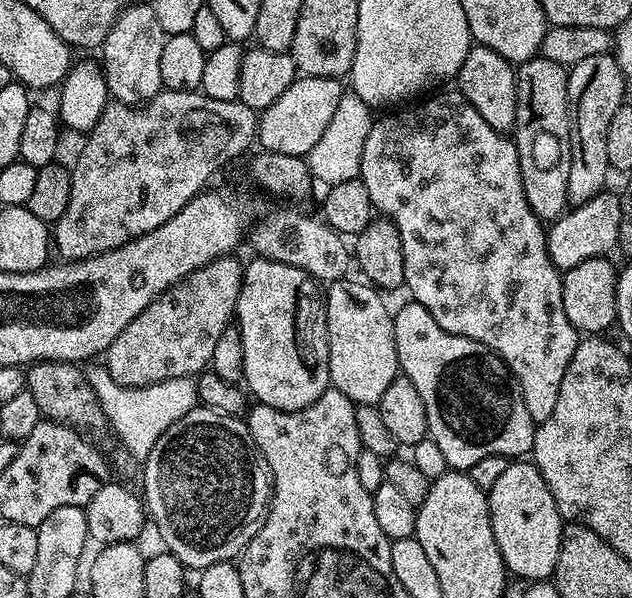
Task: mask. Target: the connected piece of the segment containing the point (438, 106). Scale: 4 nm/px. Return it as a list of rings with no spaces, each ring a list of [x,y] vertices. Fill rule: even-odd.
[[[452,89],[452,91],[448,91],[448,92],[446,92],[446,93],[445,93],[445,95],[436,95],[436,96],[435,96],[435,95],[436,95],[436,94],[433,94],[433,95],[432,95],[432,96],[431,96],[431,97],[428,97],[428,98],[432,98],[432,97],[433,97],[433,99],[428,99],[428,98],[425,98],[425,99],[424,99],[424,100],[423,100],[423,101],[420,101],[420,102],[424,102],[424,101],[425,101],[425,103],[420,103],[420,102],[417,102],[417,103],[416,103],[416,104],[415,104],[415,105],[412,105],[412,106],[416,106],[416,105],[417,105],[417,107],[412,107],[412,108],[410,108],[410,109],[409,109],[409,111],[400,111],[400,110],[404,110],[404,109],[396,109],[396,110],[393,110],[393,111],[392,111],[392,112],[391,112],[391,113],[384,113],[384,114],[381,114],[381,115],[384,115],[384,116],[382,116],[382,117],[381,117],[381,119],[380,119],[380,116],[379,116],[379,118],[377,118],[377,119],[376,119],[376,120],[375,120],[375,122],[373,122],[373,124],[372,124],[372,128],[371,128],[371,129],[370,129],[370,133],[369,133],[369,134],[368,134],[368,136],[367,136],[367,137],[366,137],[366,145],[365,145],[365,146],[364,146],[364,148],[363,148],[363,149],[362,149],[362,161],[361,161],[361,162],[360,162],[360,177],[359,177],[359,178],[360,178],[360,179],[361,179],[361,180],[362,180],[362,182],[364,182],[364,184],[365,184],[365,185],[366,185],[366,189],[367,189],[367,191],[369,191],[369,193],[370,193],[370,201],[371,201],[371,202],[372,202],[372,206],[373,206],[373,208],[375,208],[375,210],[376,210],[376,211],[377,211],[377,212],[379,212],[379,214],[380,214],[380,215],[381,215],[381,216],[383,216],[383,218],[385,218],[385,219],[391,219],[391,220],[392,220],[392,222],[393,222],[393,223],[395,223],[395,225],[396,225],[396,228],[397,228],[397,229],[398,229],[398,233],[399,233],[399,234],[400,234],[400,236],[401,236],[401,237],[402,237],[402,253],[403,253],[403,254],[404,254],[404,287],[405,287],[405,288],[406,288],[406,291],[409,291],[409,293],[410,293],[410,294],[412,294],[412,295],[409,295],[409,296],[411,296],[411,298],[412,298],[412,299],[413,299],[413,300],[415,300],[415,302],[418,302],[418,303],[421,303],[421,305],[423,305],[423,306],[424,306],[424,307],[425,307],[425,309],[427,309],[427,310],[428,310],[428,312],[429,312],[429,313],[430,313],[430,317],[434,317],[434,321],[438,321],[438,325],[442,325],[442,329],[446,329],[446,330],[447,330],[447,331],[449,331],[449,332],[450,332],[450,333],[454,333],[454,334],[455,334],[455,335],[461,335],[461,336],[462,336],[462,337],[470,337],[470,338],[471,338],[471,339],[473,339],[473,340],[474,340],[474,341],[478,341],[478,342],[479,342],[479,343],[481,343],[481,344],[482,344],[482,345],[486,345],[486,346],[487,346],[487,347],[489,347],[489,349],[491,349],[491,350],[492,350],[492,352],[494,352],[494,353],[495,353],[495,355],[496,355],[496,356],[498,356],[498,358],[499,358],[499,359],[500,359],[500,360],[502,360],[502,361],[503,361],[503,363],[505,363],[505,365],[506,365],[506,366],[508,366],[508,370],[509,370],[509,371],[511,371],[511,372],[512,372],[512,377],[513,377],[513,380],[515,380],[515,382],[516,382],[516,383],[517,383],[517,384],[518,384],[518,386],[519,386],[519,389],[520,389],[520,392],[521,392],[521,393],[522,393],[522,401],[526,401],[526,410],[528,410],[528,411],[529,411],[529,412],[530,412],[530,417],[531,417],[531,418],[532,418],[532,419],[533,419],[533,421],[534,421],[534,422],[536,422],[536,424],[537,424],[537,425],[539,425],[539,424],[542,424],[542,423],[544,423],[544,422],[545,422],[545,421],[546,421],[546,417],[550,417],[550,413],[554,413],[554,405],[555,405],[555,403],[556,403],[556,402],[557,402],[557,401],[558,401],[558,388],[559,388],[559,387],[561,387],[561,386],[562,386],[562,376],[563,376],[563,375],[564,375],[564,374],[566,374],[566,365],[570,365],[570,357],[574,357],[574,349],[575,349],[575,348],[576,348],[576,345],[577,345],[577,342],[578,342],[578,332],[577,332],[577,329],[576,329],[576,328],[575,328],[575,327],[574,327],[574,325],[572,325],[572,324],[571,324],[571,323],[570,323],[570,320],[569,320],[569,318],[568,318],[568,317],[566,317],[566,312],[565,312],[565,310],[564,310],[564,309],[563,309],[563,305],[562,305],[562,299],[563,299],[563,285],[562,285],[562,283],[561,283],[561,278],[562,278],[562,275],[561,275],[561,272],[560,272],[560,271],[559,271],[559,270],[558,270],[558,268],[556,268],[556,266],[554,266],[554,265],[553,265],[553,264],[552,264],[552,259],[551,259],[551,257],[550,257],[550,256],[549,256],[549,255],[548,255],[548,237],[547,237],[547,234],[546,234],[546,227],[545,227],[545,224],[544,224],[544,223],[543,223],[543,222],[542,222],[542,220],[540,220],[540,219],[539,219],[539,218],[538,218],[538,217],[537,217],[537,216],[536,216],[536,215],[535,215],[535,214],[534,214],[534,213],[533,213],[533,212],[532,212],[532,210],[531,210],[531,209],[530,209],[530,205],[529,205],[529,204],[528,204],[528,202],[527,202],[527,201],[526,201],[526,193],[525,193],[525,192],[524,192],[524,186],[523,186],[523,185],[522,185],[522,177],[521,177],[521,176],[520,176],[520,162],[519,162],[519,161],[518,161],[518,153],[517,153],[517,152],[516,152],[516,144],[515,144],[515,142],[513,142],[513,140],[512,140],[512,139],[511,139],[511,138],[509,138],[509,136],[508,136],[508,135],[507,135],[507,134],[504,134],[504,133],[501,133],[501,132],[499,132],[499,131],[495,131],[495,130],[494,130],[494,129],[490,129],[490,125],[486,125],[486,120],[485,120],[485,119],[484,119],[484,118],[483,118],[483,117],[478,117],[478,109],[474,109],[474,105],[470,105],[470,101],[466,101],[466,97],[465,97],[465,96],[464,96],[464,95],[462,95],[462,94],[460,94],[460,92],[459,92],[459,90],[456,90],[456,89]]]

